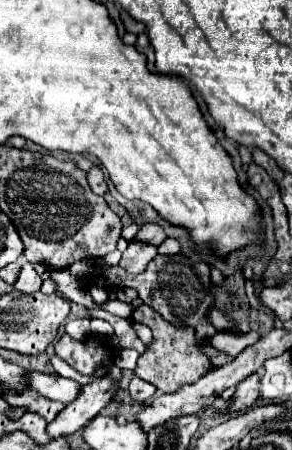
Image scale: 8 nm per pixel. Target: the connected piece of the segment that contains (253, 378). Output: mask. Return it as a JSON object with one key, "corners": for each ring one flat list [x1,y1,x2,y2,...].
{"corners":[[251,374,249,378,241,380,237,384,237,392,233,396,233,406,229,408,229,412,253,406,257,402,257,398,259,398,259,384,261,384,261,376,259,374]]}

